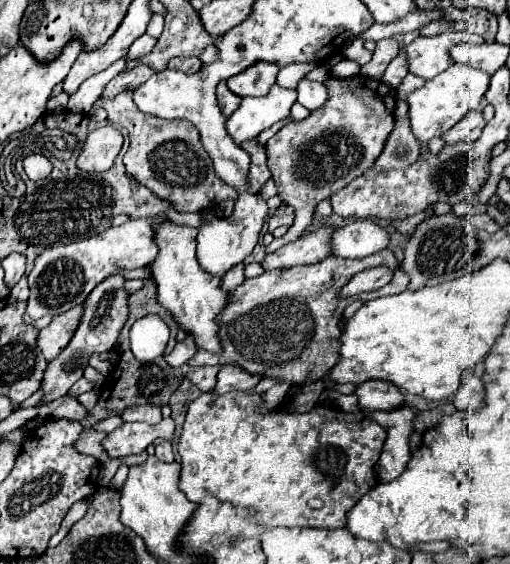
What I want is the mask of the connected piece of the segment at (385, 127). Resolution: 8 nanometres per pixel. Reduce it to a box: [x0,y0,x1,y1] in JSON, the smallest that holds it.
[265,75,395,253]

